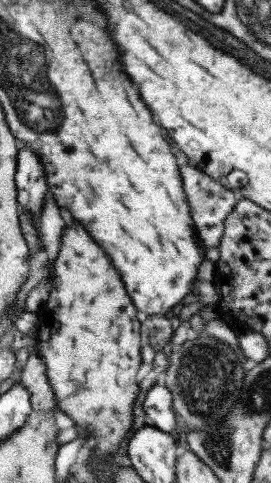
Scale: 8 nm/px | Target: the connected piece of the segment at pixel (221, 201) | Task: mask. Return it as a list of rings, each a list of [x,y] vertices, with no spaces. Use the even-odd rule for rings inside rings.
[[[190,162],[180,168],[185,191],[189,195],[188,203],[192,207],[193,220],[197,223],[198,235],[204,243],[204,249],[218,247],[224,236],[225,221],[234,212],[239,199],[232,190],[225,188],[218,180],[207,176],[200,168],[191,165]]]

